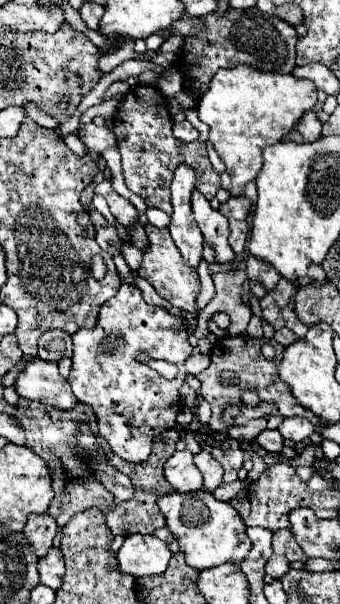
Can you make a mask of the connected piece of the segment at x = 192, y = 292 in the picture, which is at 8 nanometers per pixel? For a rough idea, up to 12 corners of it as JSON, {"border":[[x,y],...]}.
{"border":[[146,224],[138,274],[194,318],[198,272],[168,228]]}

